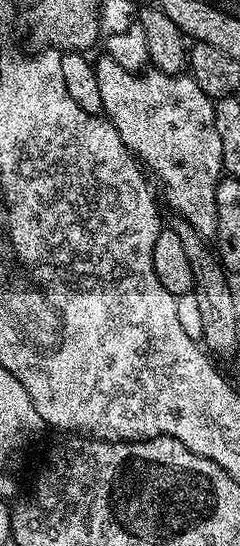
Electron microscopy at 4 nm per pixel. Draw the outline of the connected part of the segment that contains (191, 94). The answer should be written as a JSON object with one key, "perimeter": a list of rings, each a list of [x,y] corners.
{"perimeter":[[[101,55],[95,61],[98,90],[102,90],[103,115],[112,121],[118,130],[122,142],[136,157],[137,161],[149,173],[156,172],[160,184],[164,187],[164,200],[176,211],[179,219],[190,222],[194,230],[205,238],[216,234],[216,203],[214,194],[218,190],[218,182],[222,179],[224,163],[222,162],[222,138],[218,138],[218,126],[214,126],[214,110],[216,105],[206,94],[202,94],[202,86],[194,82],[190,74],[171,76],[155,70],[131,72],[114,62],[114,58]]]}

